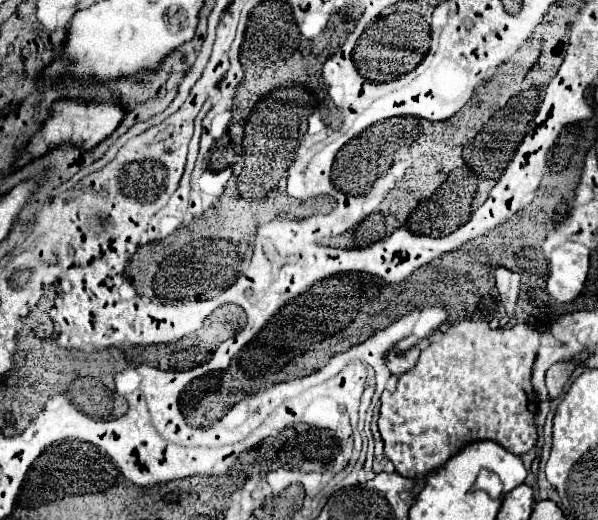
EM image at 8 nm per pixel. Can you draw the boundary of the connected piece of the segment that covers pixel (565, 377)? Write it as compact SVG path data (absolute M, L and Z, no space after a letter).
M557 362L547 371L547 387L549 387L549 395L553 399L561 397L563 388L569 380L570 373L575 369L575 363Z

